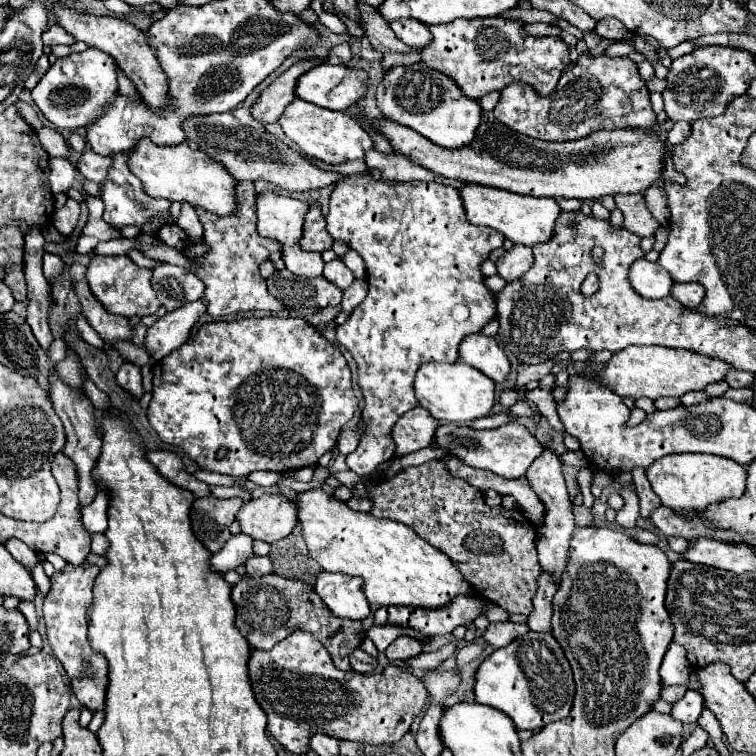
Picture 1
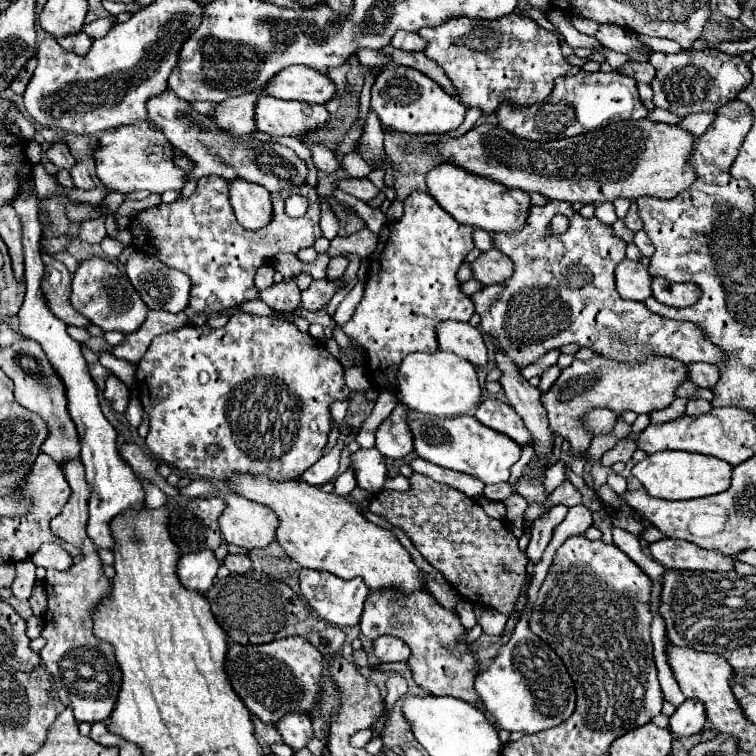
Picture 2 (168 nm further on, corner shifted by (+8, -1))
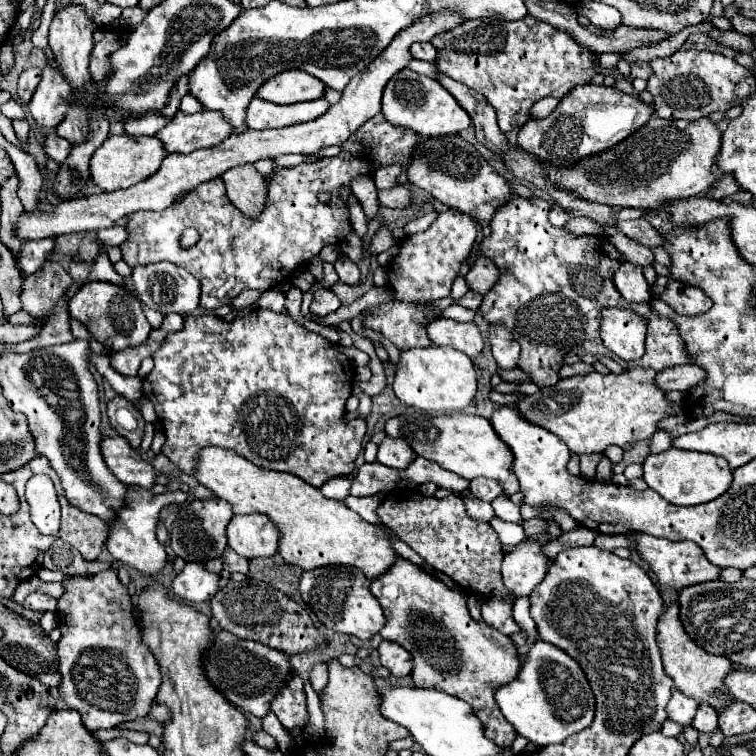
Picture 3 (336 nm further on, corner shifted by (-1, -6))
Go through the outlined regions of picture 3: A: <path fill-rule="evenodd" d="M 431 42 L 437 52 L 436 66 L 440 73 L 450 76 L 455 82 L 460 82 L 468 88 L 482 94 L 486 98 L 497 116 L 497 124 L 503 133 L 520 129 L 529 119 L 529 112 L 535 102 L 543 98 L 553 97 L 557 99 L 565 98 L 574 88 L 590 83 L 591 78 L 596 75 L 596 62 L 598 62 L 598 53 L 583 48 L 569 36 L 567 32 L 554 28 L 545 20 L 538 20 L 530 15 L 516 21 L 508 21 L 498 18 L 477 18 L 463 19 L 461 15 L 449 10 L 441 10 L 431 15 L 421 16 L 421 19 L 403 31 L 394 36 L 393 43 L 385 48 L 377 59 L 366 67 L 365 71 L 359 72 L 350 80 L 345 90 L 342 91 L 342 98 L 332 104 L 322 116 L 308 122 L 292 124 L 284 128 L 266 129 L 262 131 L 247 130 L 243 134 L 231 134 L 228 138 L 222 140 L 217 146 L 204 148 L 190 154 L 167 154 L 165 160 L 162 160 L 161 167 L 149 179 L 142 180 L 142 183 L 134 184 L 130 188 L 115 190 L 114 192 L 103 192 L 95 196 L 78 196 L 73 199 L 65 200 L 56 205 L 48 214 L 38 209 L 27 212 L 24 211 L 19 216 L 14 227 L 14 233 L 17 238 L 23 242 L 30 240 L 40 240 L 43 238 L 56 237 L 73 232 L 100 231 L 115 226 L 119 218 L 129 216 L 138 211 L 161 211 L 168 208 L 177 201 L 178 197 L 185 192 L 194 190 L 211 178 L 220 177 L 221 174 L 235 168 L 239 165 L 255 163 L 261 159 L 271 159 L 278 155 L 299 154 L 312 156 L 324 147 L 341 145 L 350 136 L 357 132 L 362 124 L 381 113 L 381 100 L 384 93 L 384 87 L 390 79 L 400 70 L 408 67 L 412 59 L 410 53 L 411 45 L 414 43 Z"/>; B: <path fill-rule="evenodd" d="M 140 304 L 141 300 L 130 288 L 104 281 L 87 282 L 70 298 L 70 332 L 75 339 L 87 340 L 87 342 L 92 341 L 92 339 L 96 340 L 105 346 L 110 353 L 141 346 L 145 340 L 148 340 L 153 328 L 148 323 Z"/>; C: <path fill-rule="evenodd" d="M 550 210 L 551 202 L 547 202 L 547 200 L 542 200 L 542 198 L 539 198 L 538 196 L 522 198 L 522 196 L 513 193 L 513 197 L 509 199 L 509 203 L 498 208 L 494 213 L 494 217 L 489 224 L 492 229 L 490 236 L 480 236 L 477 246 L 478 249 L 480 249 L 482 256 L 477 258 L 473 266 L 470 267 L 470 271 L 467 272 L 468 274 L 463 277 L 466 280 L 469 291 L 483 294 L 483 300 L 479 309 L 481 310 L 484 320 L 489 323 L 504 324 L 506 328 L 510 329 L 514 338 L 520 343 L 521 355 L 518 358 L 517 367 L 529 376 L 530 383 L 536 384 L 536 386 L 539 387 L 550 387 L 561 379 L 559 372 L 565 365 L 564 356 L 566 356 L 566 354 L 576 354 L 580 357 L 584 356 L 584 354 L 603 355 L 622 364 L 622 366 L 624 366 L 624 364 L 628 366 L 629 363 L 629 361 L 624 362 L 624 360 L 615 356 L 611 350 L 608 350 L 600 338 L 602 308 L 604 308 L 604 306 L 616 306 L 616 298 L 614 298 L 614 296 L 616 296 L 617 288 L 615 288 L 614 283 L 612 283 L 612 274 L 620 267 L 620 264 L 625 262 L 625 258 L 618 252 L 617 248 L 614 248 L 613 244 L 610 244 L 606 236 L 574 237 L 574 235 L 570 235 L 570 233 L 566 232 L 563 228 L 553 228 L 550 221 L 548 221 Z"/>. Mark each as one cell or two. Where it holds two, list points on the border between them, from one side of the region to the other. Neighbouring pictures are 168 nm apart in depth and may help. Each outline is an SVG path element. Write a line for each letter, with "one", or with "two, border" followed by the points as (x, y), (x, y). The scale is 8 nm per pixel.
A: two, border (465, 21), (438, 33), (431, 41)
B: two, border (71, 319), (77, 319), (93, 338)
C: two, border (482, 256), (487, 257), (498, 271), (497, 280), (483, 294)

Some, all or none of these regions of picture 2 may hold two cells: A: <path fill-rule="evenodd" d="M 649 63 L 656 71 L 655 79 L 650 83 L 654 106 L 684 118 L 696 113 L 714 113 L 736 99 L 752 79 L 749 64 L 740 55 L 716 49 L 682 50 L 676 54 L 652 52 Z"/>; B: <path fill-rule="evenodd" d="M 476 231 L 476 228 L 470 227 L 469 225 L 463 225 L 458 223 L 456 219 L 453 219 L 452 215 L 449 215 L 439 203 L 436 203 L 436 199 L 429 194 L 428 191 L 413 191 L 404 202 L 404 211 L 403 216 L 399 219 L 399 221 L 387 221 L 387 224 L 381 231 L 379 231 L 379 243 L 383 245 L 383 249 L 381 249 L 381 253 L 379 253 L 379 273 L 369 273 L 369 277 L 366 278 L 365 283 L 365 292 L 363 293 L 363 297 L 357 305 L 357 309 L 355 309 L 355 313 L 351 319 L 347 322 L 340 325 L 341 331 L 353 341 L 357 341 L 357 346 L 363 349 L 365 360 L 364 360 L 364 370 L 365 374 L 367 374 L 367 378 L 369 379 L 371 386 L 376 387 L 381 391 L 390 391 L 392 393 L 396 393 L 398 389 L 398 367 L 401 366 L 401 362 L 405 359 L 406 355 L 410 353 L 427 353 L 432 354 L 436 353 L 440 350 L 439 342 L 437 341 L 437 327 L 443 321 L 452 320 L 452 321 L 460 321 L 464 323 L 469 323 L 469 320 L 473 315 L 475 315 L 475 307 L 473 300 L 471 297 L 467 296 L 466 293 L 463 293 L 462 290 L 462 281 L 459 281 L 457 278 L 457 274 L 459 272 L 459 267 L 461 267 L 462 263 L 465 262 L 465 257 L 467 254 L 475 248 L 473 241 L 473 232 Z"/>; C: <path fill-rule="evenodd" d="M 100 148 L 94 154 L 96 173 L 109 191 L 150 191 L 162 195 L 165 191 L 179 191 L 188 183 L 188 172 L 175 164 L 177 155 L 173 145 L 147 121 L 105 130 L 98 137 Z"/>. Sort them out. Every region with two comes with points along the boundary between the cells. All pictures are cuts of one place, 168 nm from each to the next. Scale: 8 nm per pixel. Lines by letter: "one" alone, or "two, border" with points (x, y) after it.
A: one
B: one
C: one

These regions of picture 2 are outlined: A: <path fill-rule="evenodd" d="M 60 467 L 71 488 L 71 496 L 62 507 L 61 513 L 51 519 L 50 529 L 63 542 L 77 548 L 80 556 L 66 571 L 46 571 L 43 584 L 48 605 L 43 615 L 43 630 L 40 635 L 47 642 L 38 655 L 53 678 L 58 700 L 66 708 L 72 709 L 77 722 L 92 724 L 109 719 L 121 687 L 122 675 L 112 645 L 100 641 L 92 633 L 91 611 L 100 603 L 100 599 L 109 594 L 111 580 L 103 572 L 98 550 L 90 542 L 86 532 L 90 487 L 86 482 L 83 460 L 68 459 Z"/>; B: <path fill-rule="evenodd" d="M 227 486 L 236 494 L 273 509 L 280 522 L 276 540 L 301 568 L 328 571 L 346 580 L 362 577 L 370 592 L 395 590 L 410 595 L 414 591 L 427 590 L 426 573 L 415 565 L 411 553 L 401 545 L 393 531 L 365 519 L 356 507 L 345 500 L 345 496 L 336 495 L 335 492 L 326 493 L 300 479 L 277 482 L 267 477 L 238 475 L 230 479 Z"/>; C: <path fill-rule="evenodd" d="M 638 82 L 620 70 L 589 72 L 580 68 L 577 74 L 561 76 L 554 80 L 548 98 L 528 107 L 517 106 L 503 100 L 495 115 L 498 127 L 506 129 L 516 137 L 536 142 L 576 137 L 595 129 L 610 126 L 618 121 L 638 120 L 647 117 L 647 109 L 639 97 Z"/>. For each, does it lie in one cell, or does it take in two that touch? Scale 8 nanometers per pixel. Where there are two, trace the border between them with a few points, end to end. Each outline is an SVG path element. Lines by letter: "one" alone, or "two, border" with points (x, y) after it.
A: one
B: one
C: one

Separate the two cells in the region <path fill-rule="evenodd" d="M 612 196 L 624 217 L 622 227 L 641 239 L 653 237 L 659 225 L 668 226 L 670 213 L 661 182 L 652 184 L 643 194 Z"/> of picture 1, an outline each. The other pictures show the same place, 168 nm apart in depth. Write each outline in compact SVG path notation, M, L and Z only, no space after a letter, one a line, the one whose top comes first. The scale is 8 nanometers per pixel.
M661 182L652 184L652 186L643 193L645 199L645 206L651 212L655 220L658 220L660 226L668 226L670 218L669 209L667 209L667 202L665 192L661 188Z
M616 194L612 196L615 198L618 210L624 217L622 227L641 239L655 235L660 224L647 210L643 194Z

